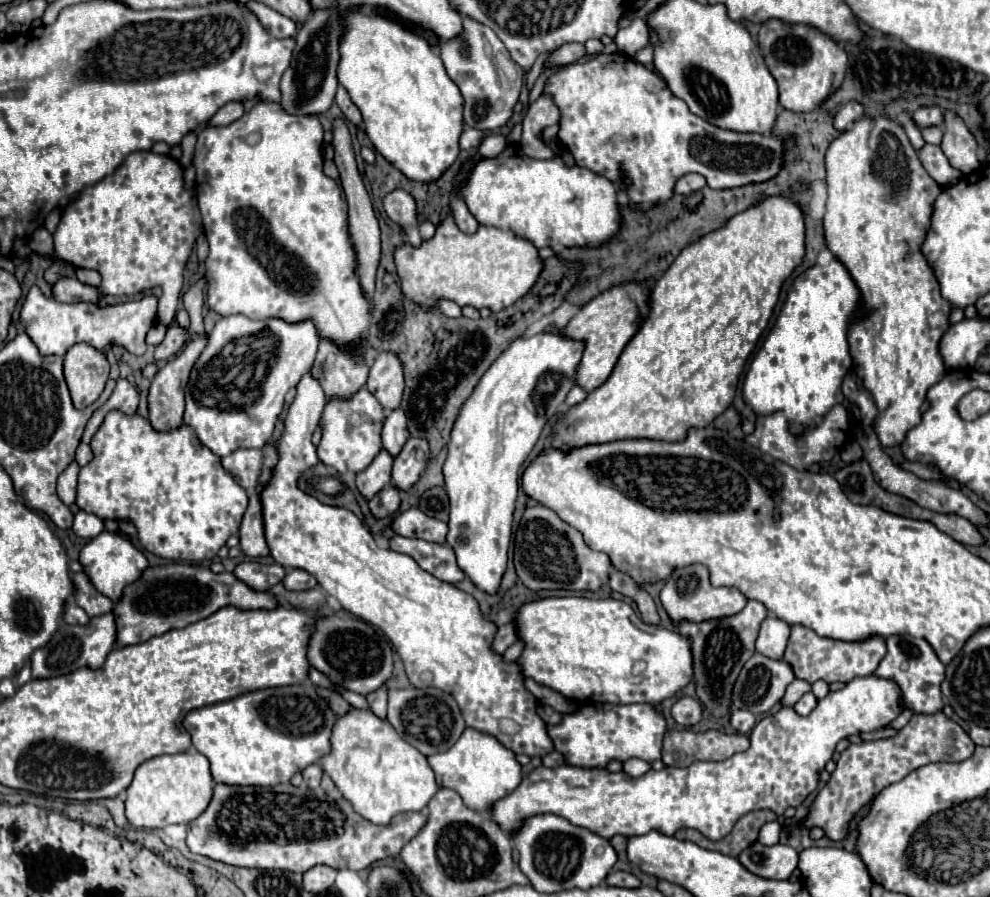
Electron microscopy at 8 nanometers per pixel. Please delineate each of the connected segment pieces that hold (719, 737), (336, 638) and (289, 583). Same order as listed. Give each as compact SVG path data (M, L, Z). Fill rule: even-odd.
M668 731L662 747L662 763L666 767L690 767L696 761L726 761L734 753L746 751L748 745L750 741L744 735Z
M318 615L316 617L316 623L314 623L314 629L310 633L310 639L308 639L308 663L312 667L316 667L320 673L324 673L334 685L342 685L350 691L356 691L360 695L368 695L372 691L376 691L378 687L384 685L384 681L390 677L392 673L392 647L386 639L386 635L362 621L362 619L342 619L338 615Z
M292 569L284 577L284 587L290 589L290 591L306 591L306 589L314 589L316 585L318 585L318 581L302 569Z

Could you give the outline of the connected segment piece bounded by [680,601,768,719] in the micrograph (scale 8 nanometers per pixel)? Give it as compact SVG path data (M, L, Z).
M748 601L748 605L724 619L712 619L704 623L680 623L680 635L690 639L692 645L692 669L694 669L694 685L696 697L702 703L704 715L708 717L726 717L732 707L732 687L742 671L744 663L754 655L754 643L758 637L760 623L766 619L768 609L760 601Z

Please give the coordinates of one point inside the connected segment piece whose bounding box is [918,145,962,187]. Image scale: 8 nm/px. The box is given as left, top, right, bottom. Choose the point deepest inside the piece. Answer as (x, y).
(934, 161)

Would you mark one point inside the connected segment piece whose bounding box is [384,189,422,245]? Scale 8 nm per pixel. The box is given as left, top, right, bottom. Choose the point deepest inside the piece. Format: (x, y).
(400, 206)

